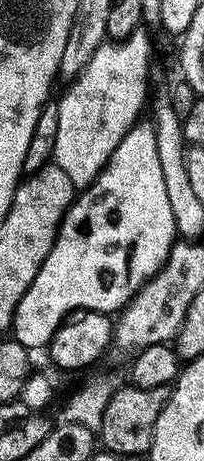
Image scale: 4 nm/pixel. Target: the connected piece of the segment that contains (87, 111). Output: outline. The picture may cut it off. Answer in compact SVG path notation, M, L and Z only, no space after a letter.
M135 32L127 40L105 42L58 101L59 126L52 161L65 170L77 190L87 188L99 176L113 150L140 119L151 54L145 32Z

